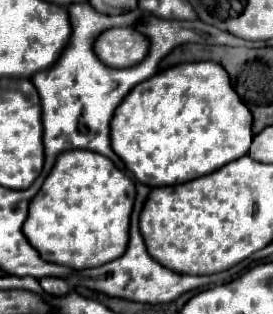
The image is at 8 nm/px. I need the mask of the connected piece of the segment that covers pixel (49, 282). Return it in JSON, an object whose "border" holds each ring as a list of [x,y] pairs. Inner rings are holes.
{"border":[[[43,277],[41,287],[51,295],[65,295],[65,291],[69,291],[69,283],[61,277]]]}

